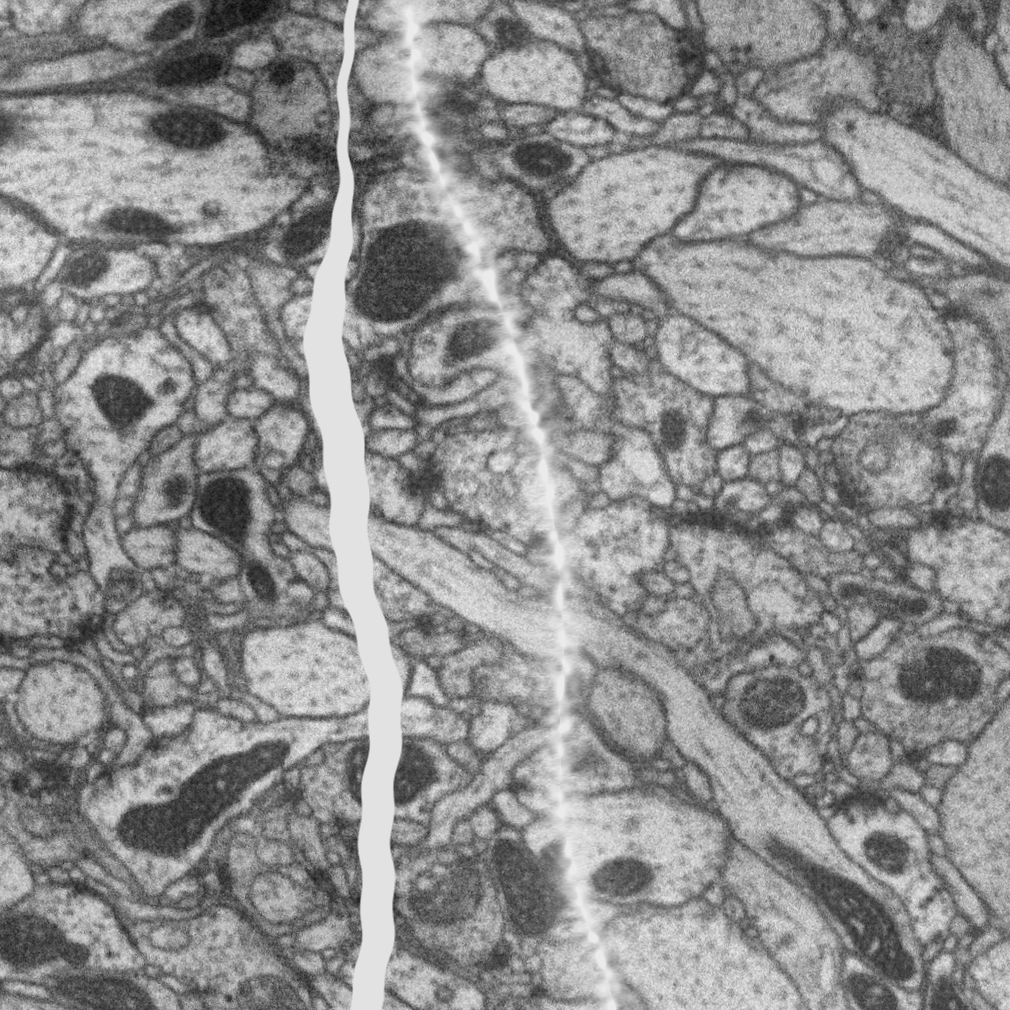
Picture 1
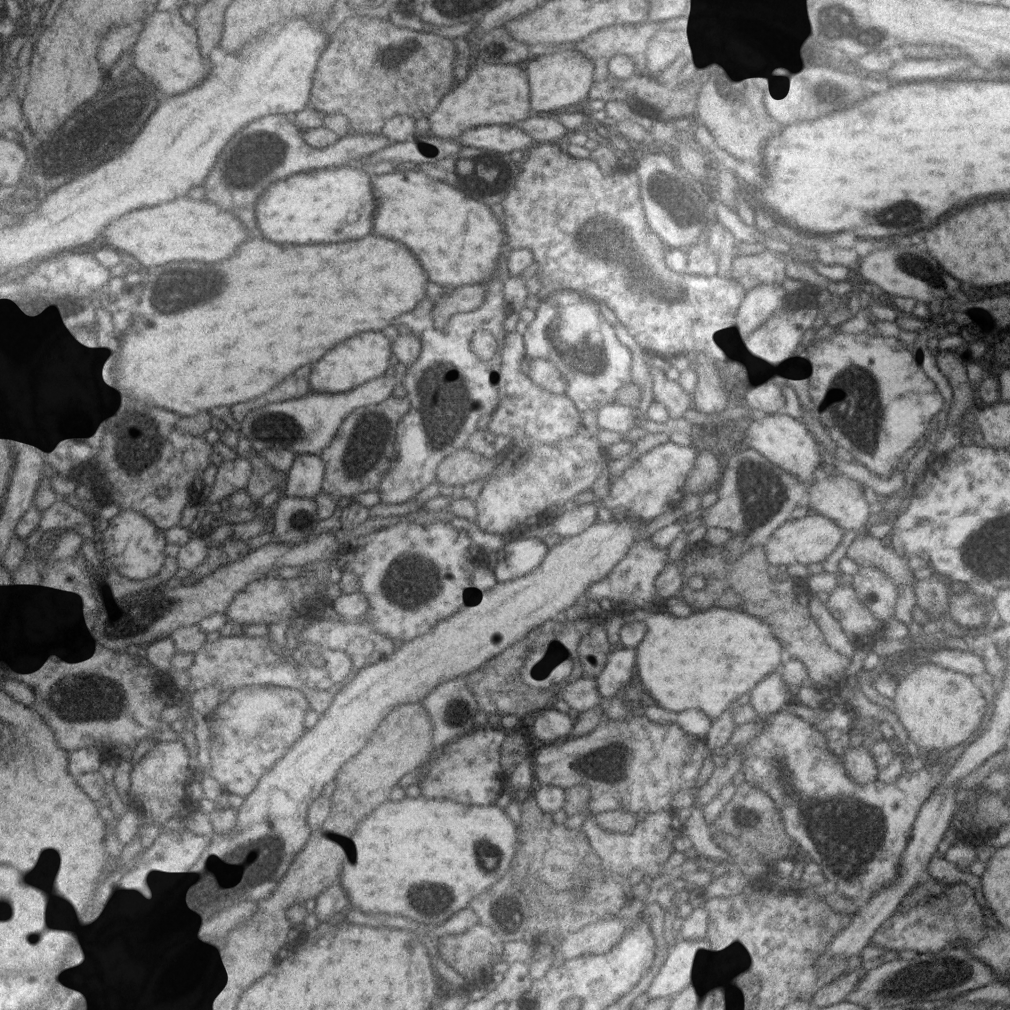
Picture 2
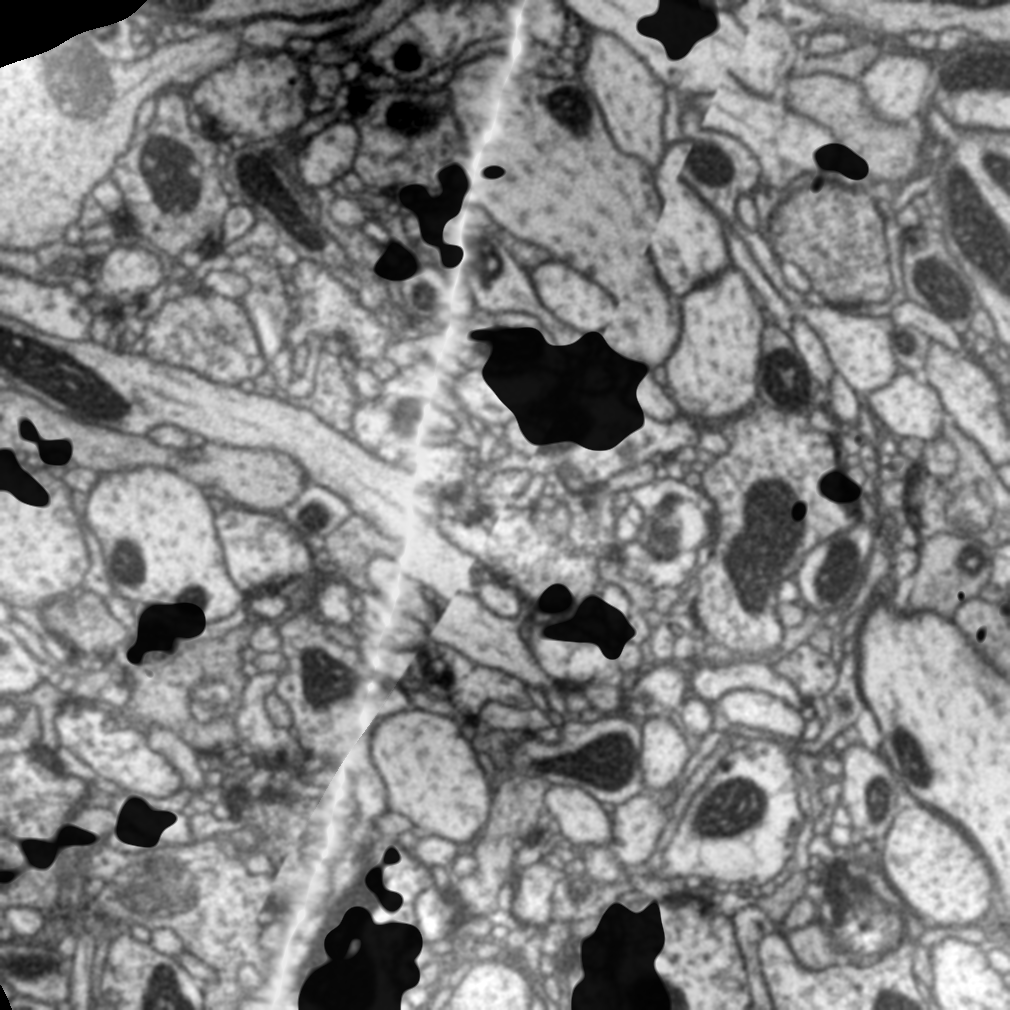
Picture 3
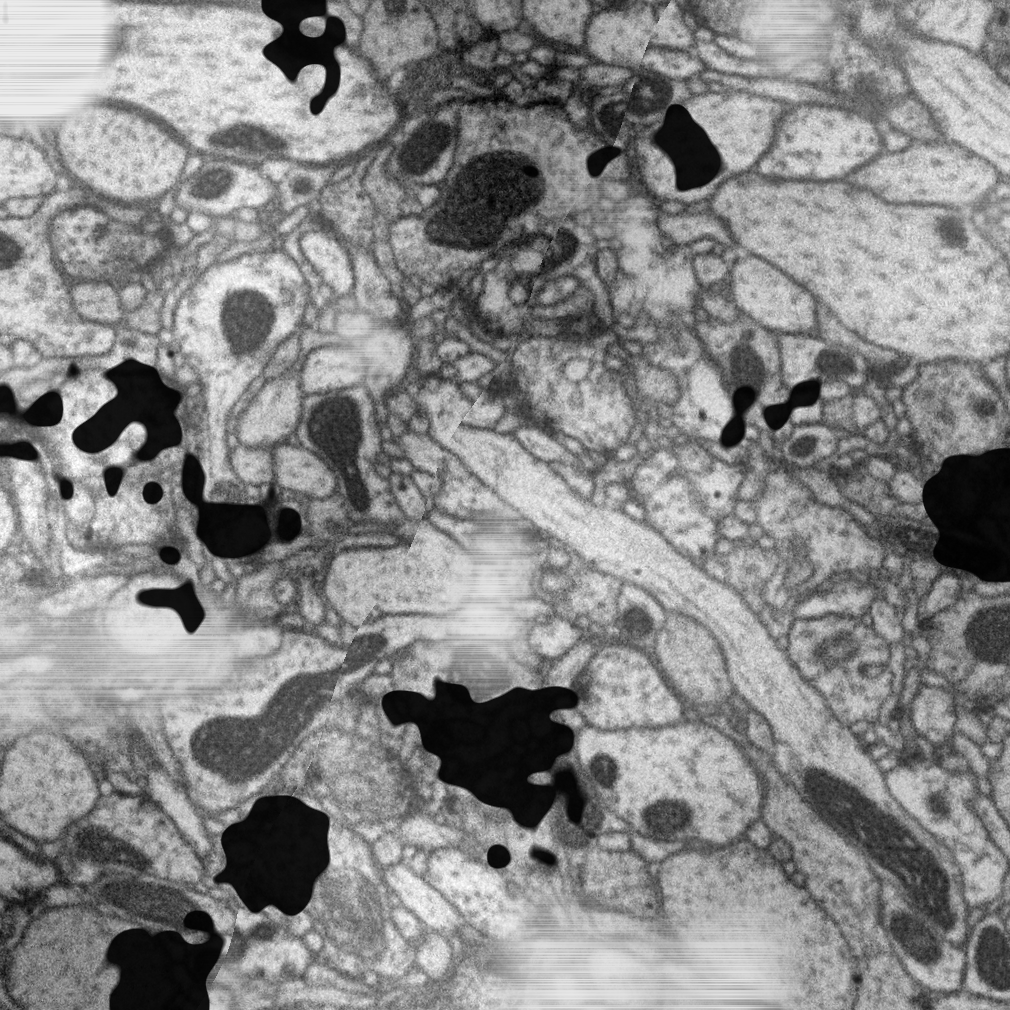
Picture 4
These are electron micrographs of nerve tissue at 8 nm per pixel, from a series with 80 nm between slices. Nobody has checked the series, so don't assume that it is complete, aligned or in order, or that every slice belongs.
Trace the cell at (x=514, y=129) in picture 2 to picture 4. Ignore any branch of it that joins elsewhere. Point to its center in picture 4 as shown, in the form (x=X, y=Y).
(x=672, y=63)

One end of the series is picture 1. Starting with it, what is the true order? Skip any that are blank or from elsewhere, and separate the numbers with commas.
1, 4, 3, 2

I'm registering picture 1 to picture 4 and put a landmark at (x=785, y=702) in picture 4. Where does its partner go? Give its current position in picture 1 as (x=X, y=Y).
(x=727, y=759)

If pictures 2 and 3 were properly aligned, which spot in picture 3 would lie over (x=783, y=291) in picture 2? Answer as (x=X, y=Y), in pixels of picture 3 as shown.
(x=801, y=700)

